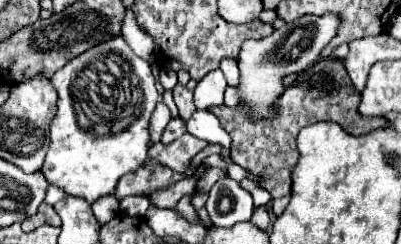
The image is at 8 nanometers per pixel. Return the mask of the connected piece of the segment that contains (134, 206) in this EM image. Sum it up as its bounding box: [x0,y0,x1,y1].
[121,196,149,216]

